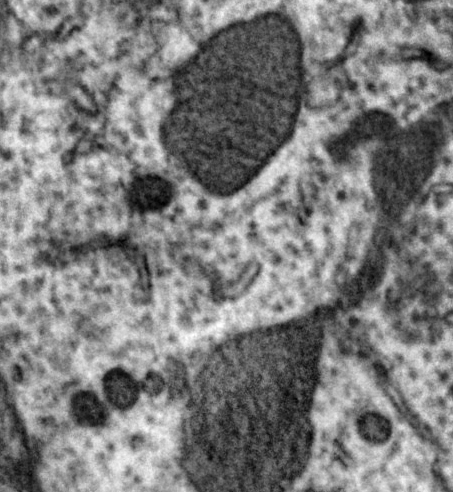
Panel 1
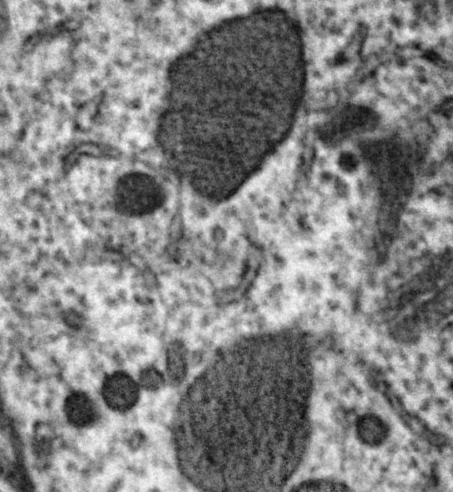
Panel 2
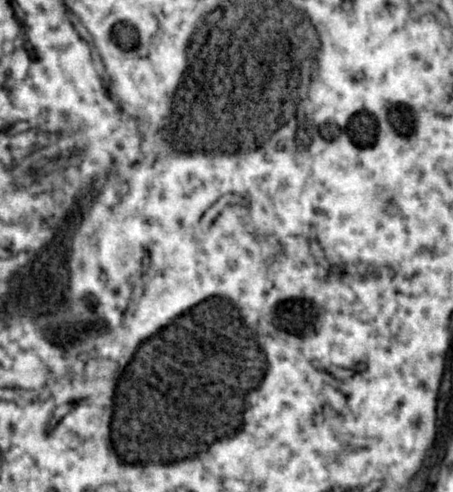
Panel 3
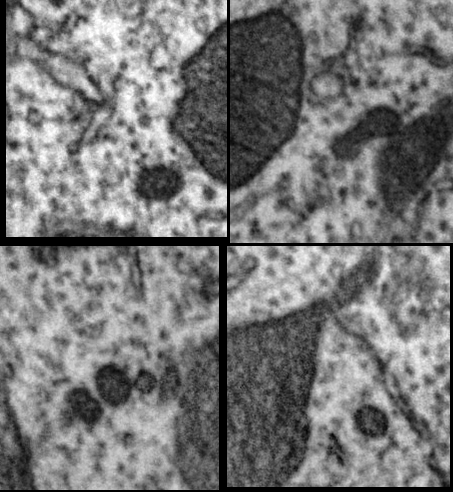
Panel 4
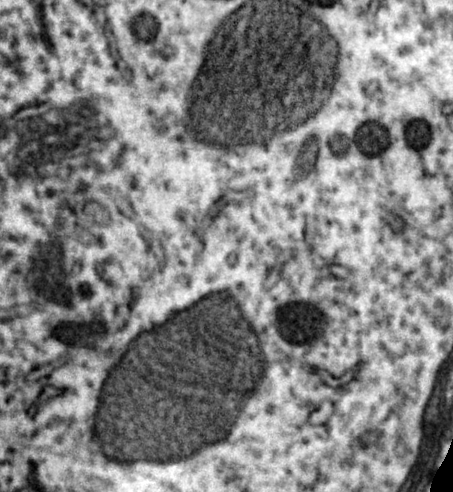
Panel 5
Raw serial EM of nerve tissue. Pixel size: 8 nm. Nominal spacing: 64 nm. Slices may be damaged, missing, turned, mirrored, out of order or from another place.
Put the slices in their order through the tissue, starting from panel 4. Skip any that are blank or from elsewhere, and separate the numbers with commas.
4, 1, 3, 2, 5

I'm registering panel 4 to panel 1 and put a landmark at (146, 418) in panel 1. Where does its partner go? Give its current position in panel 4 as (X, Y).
(138, 415)

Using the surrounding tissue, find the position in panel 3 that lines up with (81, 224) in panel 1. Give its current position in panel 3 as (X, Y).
(363, 300)

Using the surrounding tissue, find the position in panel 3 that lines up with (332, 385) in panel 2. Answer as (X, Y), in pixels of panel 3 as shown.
(155, 87)

